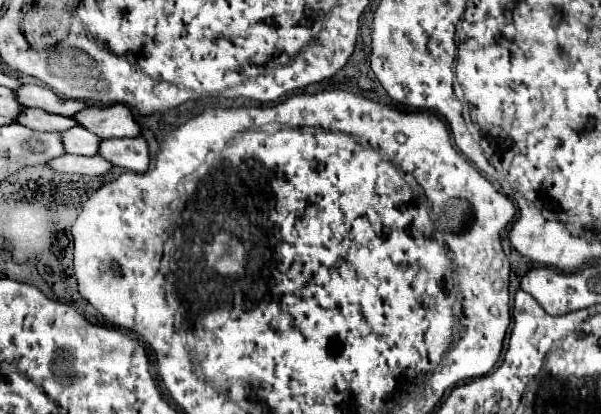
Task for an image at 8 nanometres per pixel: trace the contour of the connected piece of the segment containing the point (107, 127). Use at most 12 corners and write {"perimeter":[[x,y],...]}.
{"perimeter":[[122,103],[88,107],[74,119],[100,139],[140,135]]}

